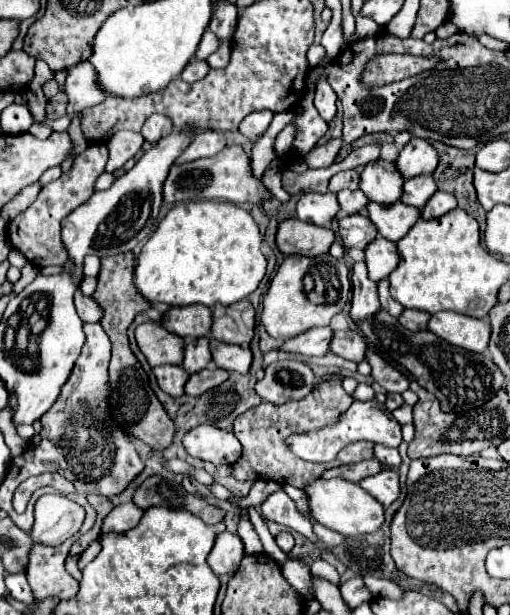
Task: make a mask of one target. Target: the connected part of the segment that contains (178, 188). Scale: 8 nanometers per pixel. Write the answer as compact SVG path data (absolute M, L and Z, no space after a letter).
M239 145L225 147L215 157L197 159L183 165L173 165L169 171L169 177L163 185L165 203L181 203L181 201L201 201L201 199L219 199L229 203L251 203L261 205L269 201L273 195L263 185L261 179L257 179L251 171L251 159Z

